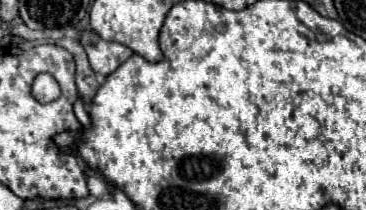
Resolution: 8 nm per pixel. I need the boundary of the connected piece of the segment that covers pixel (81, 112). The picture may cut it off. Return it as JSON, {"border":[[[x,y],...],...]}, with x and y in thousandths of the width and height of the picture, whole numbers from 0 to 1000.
{"border":[[[216,457],[210,486],[205,486],[205,552],[210,552],[210,571],[216,571],[232,610],[238,610],[238,590],[249,590],[249,562],[238,552],[238,514],[232,514],[227,457]]]}

